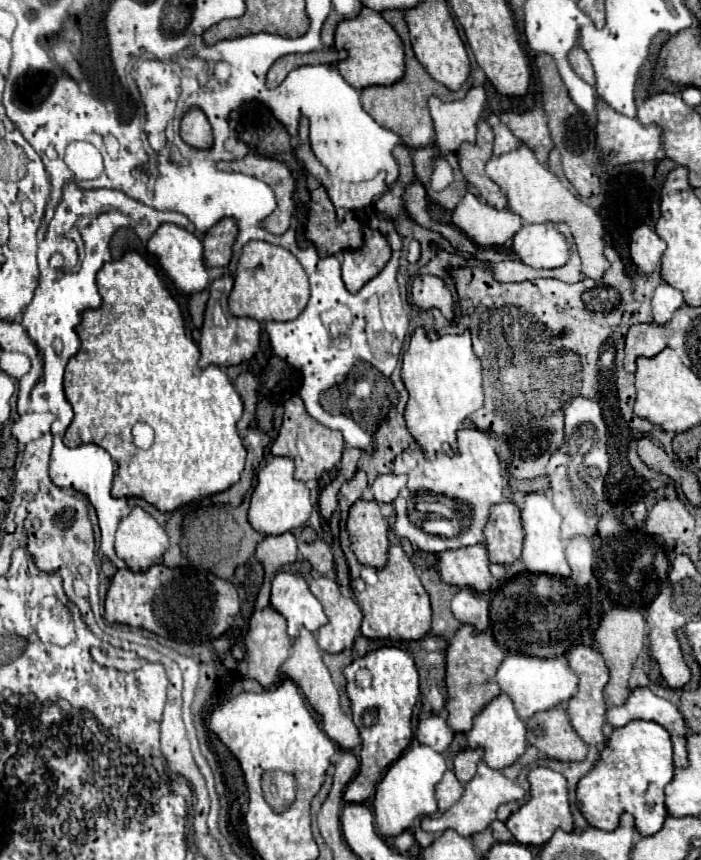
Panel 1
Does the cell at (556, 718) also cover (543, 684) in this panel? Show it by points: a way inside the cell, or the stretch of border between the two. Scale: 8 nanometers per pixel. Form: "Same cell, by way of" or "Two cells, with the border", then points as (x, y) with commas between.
Two cells, with the border (525, 721), (528, 721), (532, 716), (534, 716), (534, 714), (537, 714), (538, 712), (551, 710), (553, 707), (559, 705), (566, 706)

